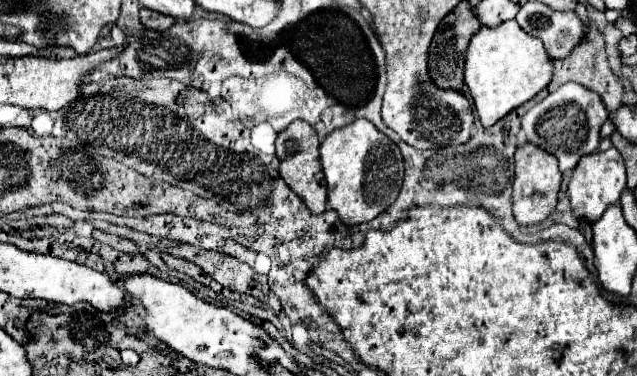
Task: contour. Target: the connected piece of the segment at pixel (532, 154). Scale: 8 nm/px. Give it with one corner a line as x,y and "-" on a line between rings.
524,143
522,147
516,149
514,155
514,191
512,191
512,203
514,203
514,217
520,225
532,225
544,221
556,207
558,201
558,191
560,191
560,181
562,175
558,171
558,161
554,155
548,151
542,151
534,143

